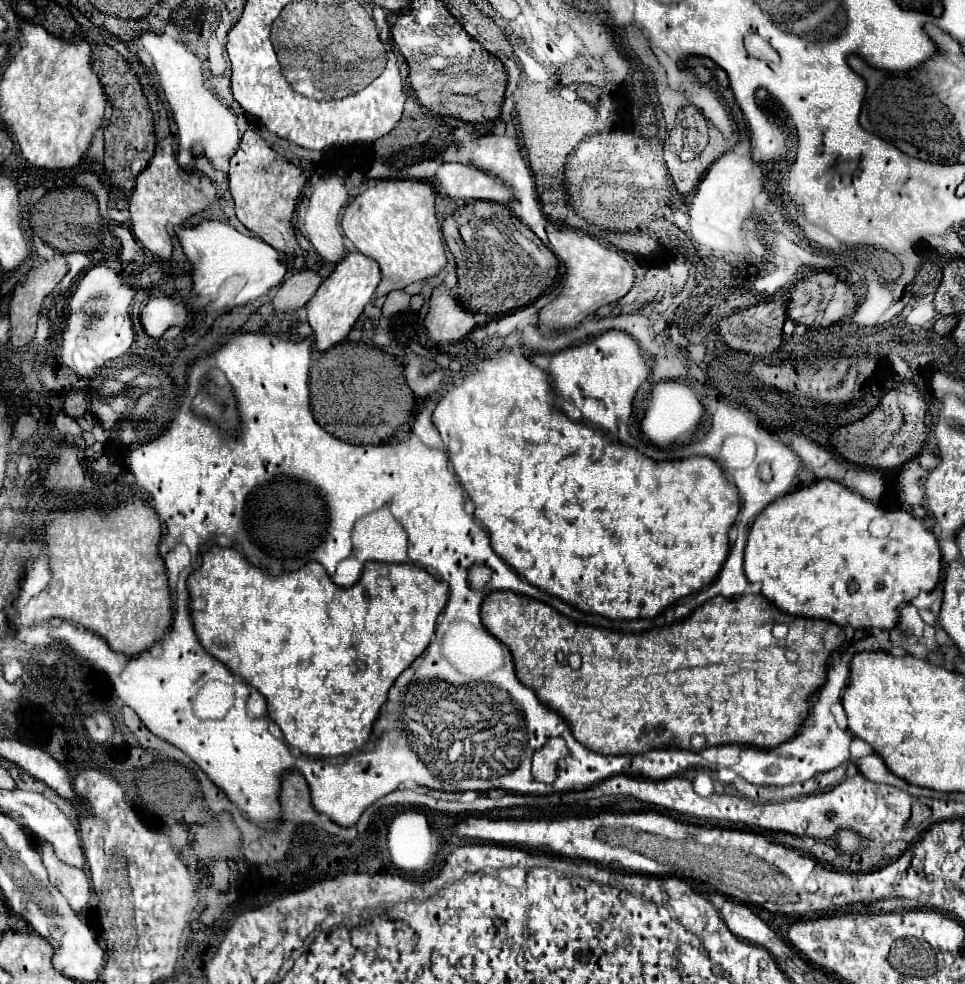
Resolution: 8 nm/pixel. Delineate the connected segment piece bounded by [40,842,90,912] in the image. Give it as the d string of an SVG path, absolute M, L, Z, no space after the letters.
M48 842L40 844L40 856L48 870L50 882L64 894L64 898L70 902L72 910L84 910L90 900L90 882L84 870L68 866L60 858L56 858L52 846Z

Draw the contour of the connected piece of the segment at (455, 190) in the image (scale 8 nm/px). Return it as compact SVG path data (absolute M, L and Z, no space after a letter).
M444 162L436 170L436 184L452 200L488 200L508 204L512 192L508 186L494 182L482 170L458 162Z

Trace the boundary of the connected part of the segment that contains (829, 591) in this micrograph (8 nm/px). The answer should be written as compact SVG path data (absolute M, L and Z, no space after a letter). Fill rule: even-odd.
M818 480L808 488L778 498L760 512L748 532L744 570L746 578L754 584L760 584L762 594L772 604L792 616L822 618L828 622L836 622L838 626L876 626L880 630L886 630L896 624L900 606L916 598L920 592L934 590L940 578L940 548L936 536L926 530L922 522L910 512L900 508L882 510L836 480ZM878 522L888 526L884 536L870 530L870 524Z

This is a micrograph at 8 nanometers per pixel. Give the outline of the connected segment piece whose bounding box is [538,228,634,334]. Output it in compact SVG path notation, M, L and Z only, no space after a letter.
M568 228L552 230L548 238L554 254L566 266L566 284L562 288L562 294L540 310L538 322L544 334L560 332L564 328L574 328L588 314L594 314L602 304L612 304L620 300L634 286L634 270L630 262L616 248L604 246L598 240L590 238L588 234Z

